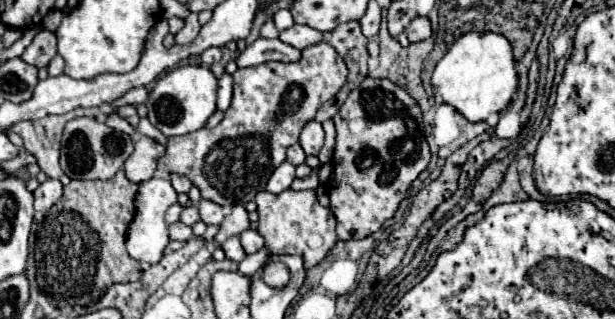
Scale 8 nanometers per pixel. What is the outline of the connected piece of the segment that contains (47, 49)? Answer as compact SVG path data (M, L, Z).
M41 29L37 33L37 37L33 39L33 43L25 49L25 53L21 55L21 59L37 69L47 67L51 63L51 59L57 55L57 41L55 35L51 31Z

